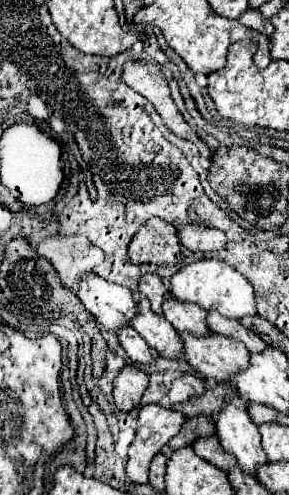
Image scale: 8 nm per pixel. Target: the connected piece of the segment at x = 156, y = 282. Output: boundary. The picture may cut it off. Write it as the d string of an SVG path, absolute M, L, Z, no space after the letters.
M143 274L139 280L139 292L149 298L155 314L163 314L161 304L163 304L163 294L167 292L167 288L163 286L163 282L157 274Z

